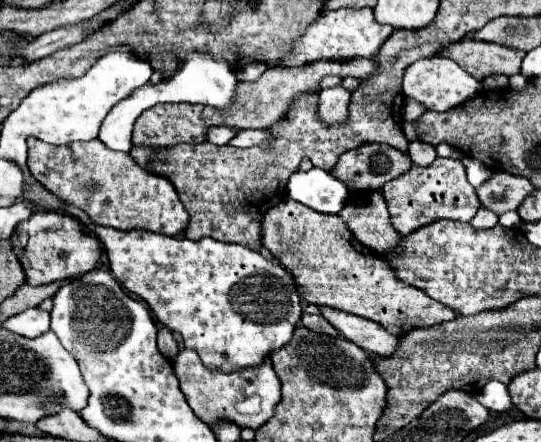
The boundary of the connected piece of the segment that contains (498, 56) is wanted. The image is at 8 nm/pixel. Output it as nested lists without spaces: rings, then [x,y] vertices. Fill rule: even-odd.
[[[466,36],[464,42],[446,46],[446,50],[442,50],[440,54],[458,62],[478,82],[486,80],[492,74],[502,74],[508,78],[514,74],[520,74],[520,66],[524,60],[522,50],[488,44],[488,42],[484,42],[484,44],[474,42],[470,36]]]

